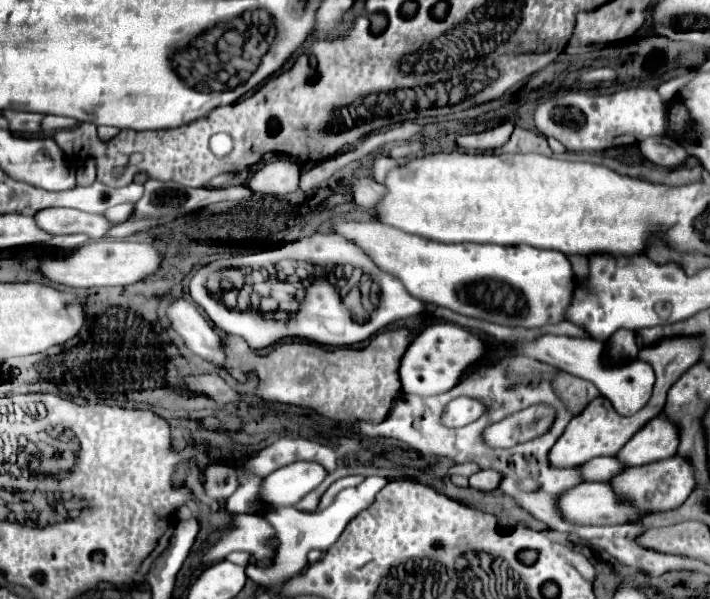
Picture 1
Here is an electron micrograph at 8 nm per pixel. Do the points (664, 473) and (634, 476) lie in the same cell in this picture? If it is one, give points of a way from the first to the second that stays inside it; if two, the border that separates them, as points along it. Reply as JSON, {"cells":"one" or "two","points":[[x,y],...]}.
{"cells":"one","points":[[649,476]]}

